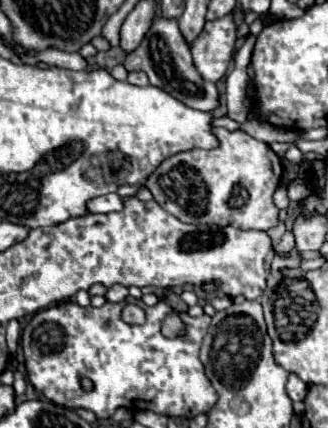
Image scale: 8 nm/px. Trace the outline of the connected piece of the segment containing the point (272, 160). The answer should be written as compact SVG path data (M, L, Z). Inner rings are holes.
M213 127L213 135L217 137L217 141L219 141L219 147L215 147L215 149L191 149L191 151L183 151L183 153L177 153L177 155L173 155L173 157L169 157L169 159L165 159L159 167L157 167L157 171L153 171L149 177L147 177L147 189L153 193L153 199L167 211L167 213L171 213L173 217L177 217L179 221L183 221L183 223L205 223L205 225L219 225L219 227L225 227L225 225L233 225L233 227L239 227L239 229L259 229L259 231L267 231L269 227L275 227L277 225L277 209L275 209L275 205L273 205L273 193L275 193L275 189L279 187L279 181L281 181L281 173L283 173L283 169L281 169L281 159L271 151L271 147L267 145L267 143L261 143L261 141L257 141L257 139L253 139L253 137L249 137L247 133L243 133L243 131L227 131L227 129L223 129L223 127Z

